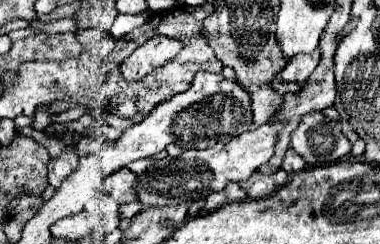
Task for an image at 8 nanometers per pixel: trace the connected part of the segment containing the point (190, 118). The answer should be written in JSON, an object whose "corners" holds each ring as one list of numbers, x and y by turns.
{"corners":[[199,71,185,93,179,93,173,99,157,105,141,123,135,123,123,131,117,143,107,145,101,143,100,139,82,137,76,147,81,161,87,161,88,157,90,159,99,152,99,171,103,177,107,177,131,161,157,155,169,143,177,143,181,149,205,149,219,141,233,139,249,129,253,129,251,95,237,81]]}

